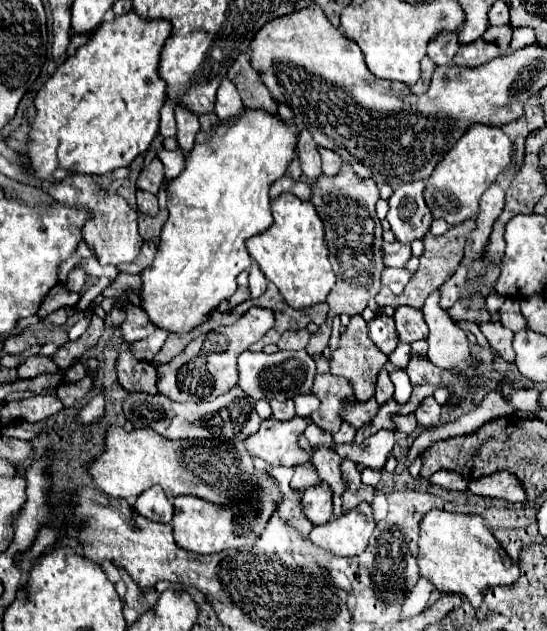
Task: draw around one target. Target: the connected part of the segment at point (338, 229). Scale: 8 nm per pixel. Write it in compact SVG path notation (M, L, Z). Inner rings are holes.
M348 163L342 165L340 173L334 177L320 175L312 183L312 197L310 203L316 207L326 235L326 247L328 247L328 259L332 263L332 269L336 273L336 285L328 295L328 319L324 325L318 327L318 331L312 335L310 345L306 351L310 355L322 353L328 347L328 337L330 337L330 327L332 327L332 317L334 315L360 315L368 303L368 299L376 297L380 291L380 273L384 271L382 263L382 225L380 219L376 217L374 205L380 199L378 195L378 185L372 179L360 179Z

